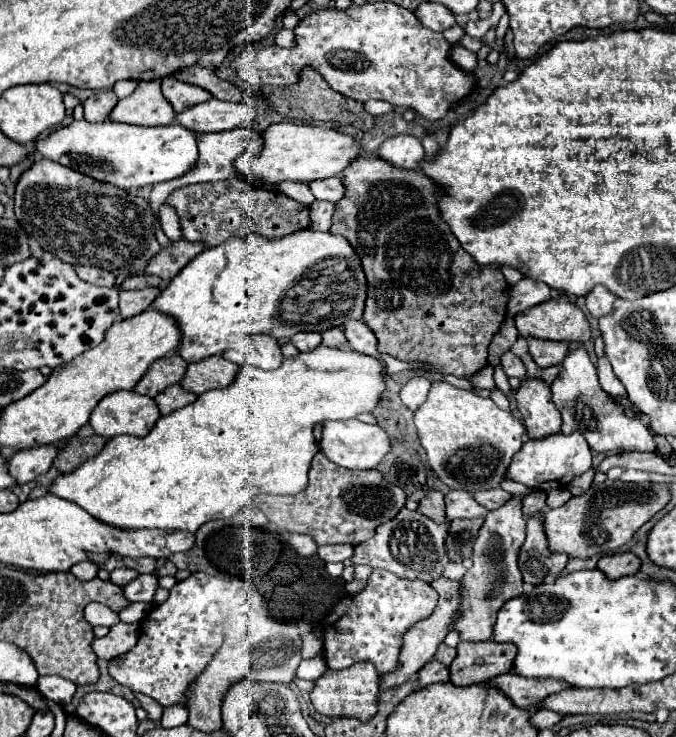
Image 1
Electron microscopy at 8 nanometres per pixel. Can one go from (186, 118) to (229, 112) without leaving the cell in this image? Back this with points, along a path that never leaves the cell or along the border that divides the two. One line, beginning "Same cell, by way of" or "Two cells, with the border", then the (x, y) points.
Same cell, by way of (208, 110)

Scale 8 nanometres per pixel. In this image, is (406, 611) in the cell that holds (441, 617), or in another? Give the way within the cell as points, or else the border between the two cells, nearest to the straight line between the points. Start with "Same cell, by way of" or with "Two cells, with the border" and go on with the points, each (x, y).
Two cells, with the border (398, 665), (403, 637), (415, 623), (430, 617), (437, 606), (438, 593), (431, 584)

